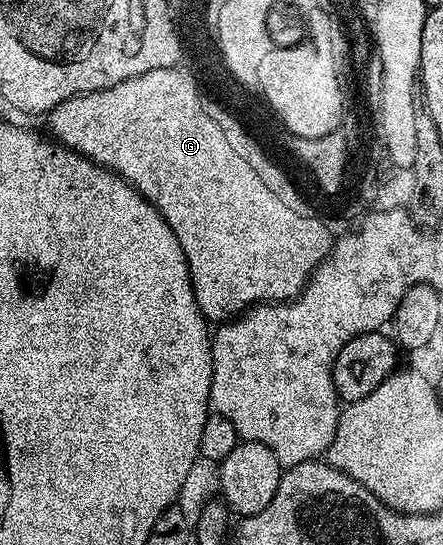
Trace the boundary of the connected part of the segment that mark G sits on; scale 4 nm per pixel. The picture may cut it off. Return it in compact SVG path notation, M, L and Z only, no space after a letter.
M178 68L156 69L155 73L137 78L136 81L122 80L122 84L114 84L98 92L79 94L58 104L47 115L46 121L55 141L117 174L166 219L178 244L182 244L192 277L192 291L198 300L198 308L209 323L220 324L231 320L257 304L291 302L308 285L306 276L302 278L302 272L296 272L296 282L304 286L298 286L291 298L288 292L288 268L272 268L270 234L276 234L278 228L288 230L286 218L280 220L278 216L280 210L284 212L284 208L280 208L280 202L257 181L252 170L232 153L220 129L205 117L188 72L181 73Z

